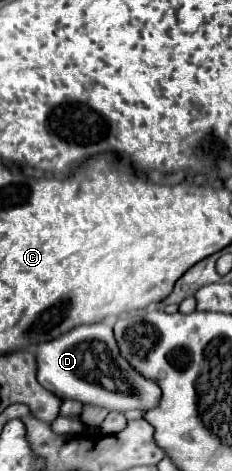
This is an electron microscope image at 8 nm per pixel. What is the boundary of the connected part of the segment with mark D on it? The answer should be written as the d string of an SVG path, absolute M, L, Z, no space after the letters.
M105 322L83 324L55 340L37 344L35 360L39 384L61 400L73 398L83 404L103 406L115 412L133 408L145 412L147 408L153 408L161 396L157 384L151 384L151 380L143 380L143 376L139 376L139 372L135 372L131 364L123 360L123 356L119 356L113 328Z

